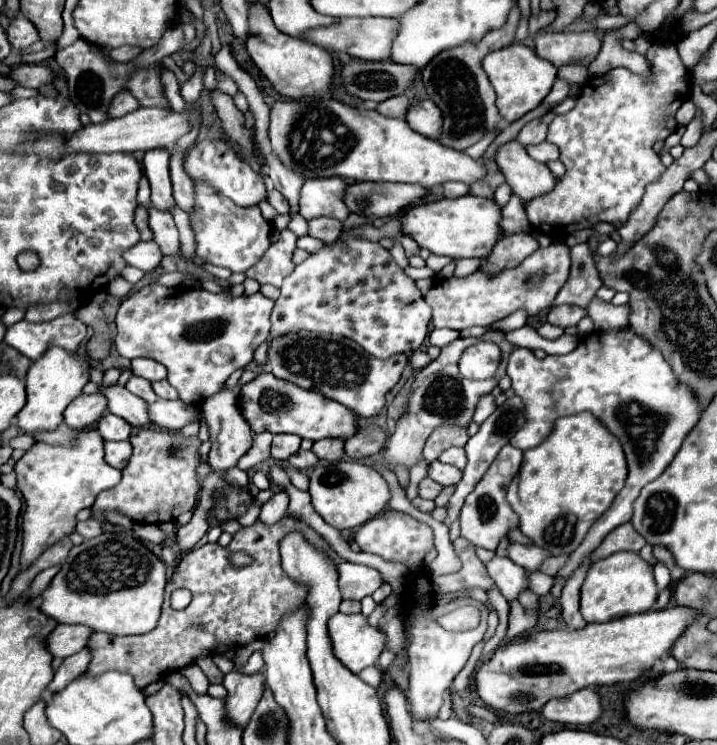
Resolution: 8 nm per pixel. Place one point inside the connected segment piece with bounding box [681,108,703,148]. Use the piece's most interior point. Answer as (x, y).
(693, 132)

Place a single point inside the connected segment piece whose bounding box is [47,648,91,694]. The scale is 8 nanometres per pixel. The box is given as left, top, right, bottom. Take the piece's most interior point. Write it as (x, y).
(72, 667)

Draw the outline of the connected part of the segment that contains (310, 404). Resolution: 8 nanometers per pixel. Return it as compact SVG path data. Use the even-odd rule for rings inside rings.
M259 374L253 382L241 388L241 410L255 434L263 432L263 428L285 428L283 434L297 434L301 438L309 438L315 442L323 438L347 440L359 430L357 424L359 418L347 406L315 390L303 390L299 386L293 386L291 382L279 380L273 374ZM261 394L263 394L263 408L261 408Z

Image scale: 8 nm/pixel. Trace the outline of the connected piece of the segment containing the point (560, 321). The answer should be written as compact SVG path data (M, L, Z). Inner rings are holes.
M563 304L563 306L553 306L549 310L547 322L549 324L555 324L555 326L561 326L561 328L567 328L567 326L577 326L577 322L583 316L585 316L585 308Z

